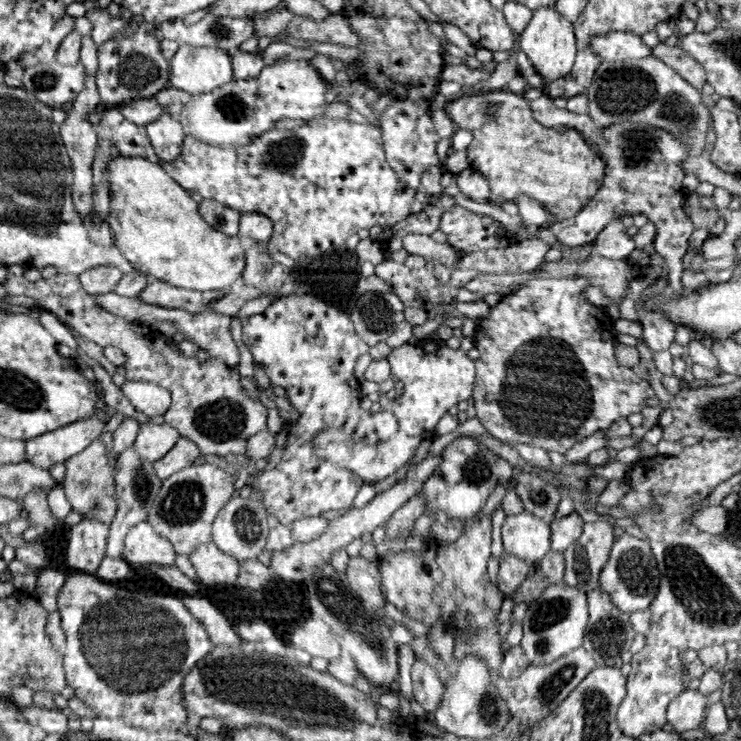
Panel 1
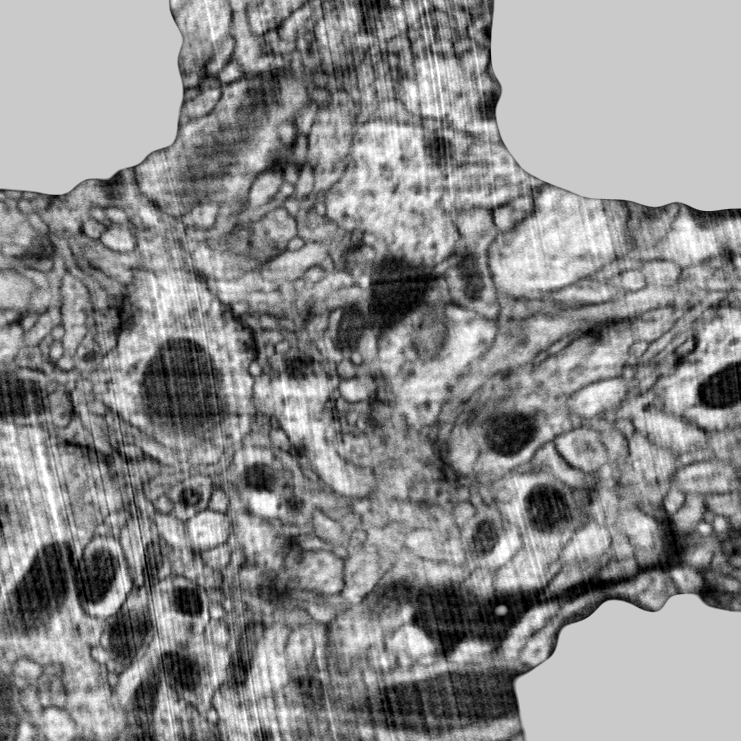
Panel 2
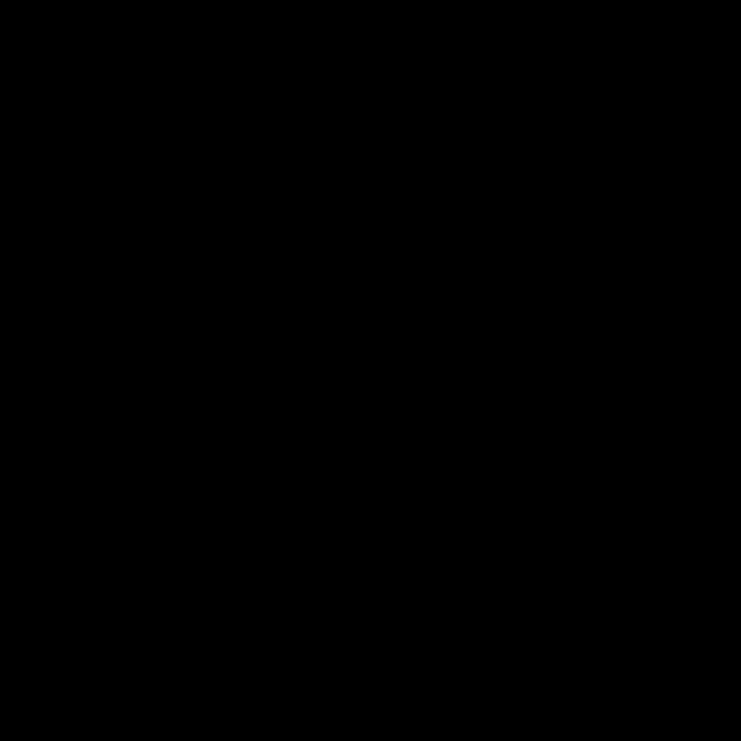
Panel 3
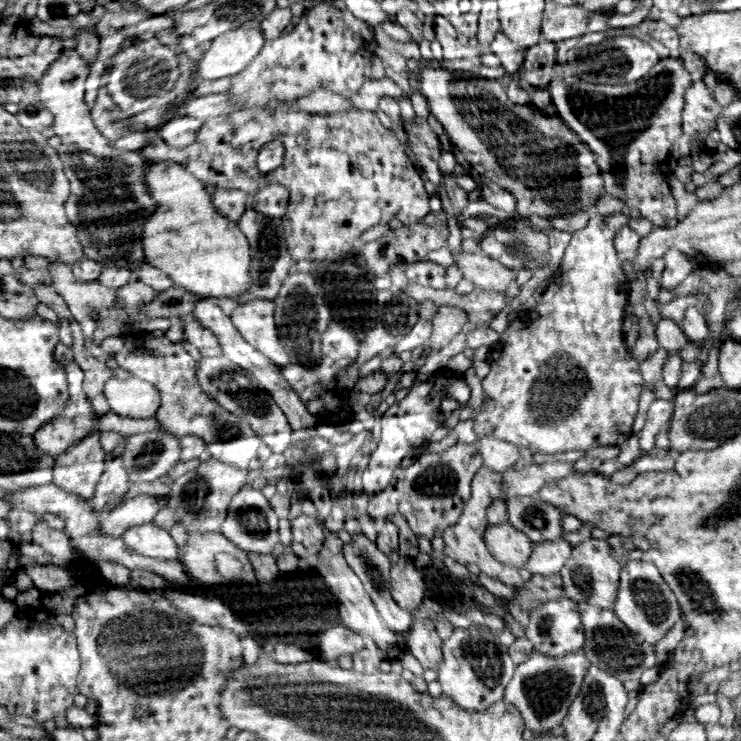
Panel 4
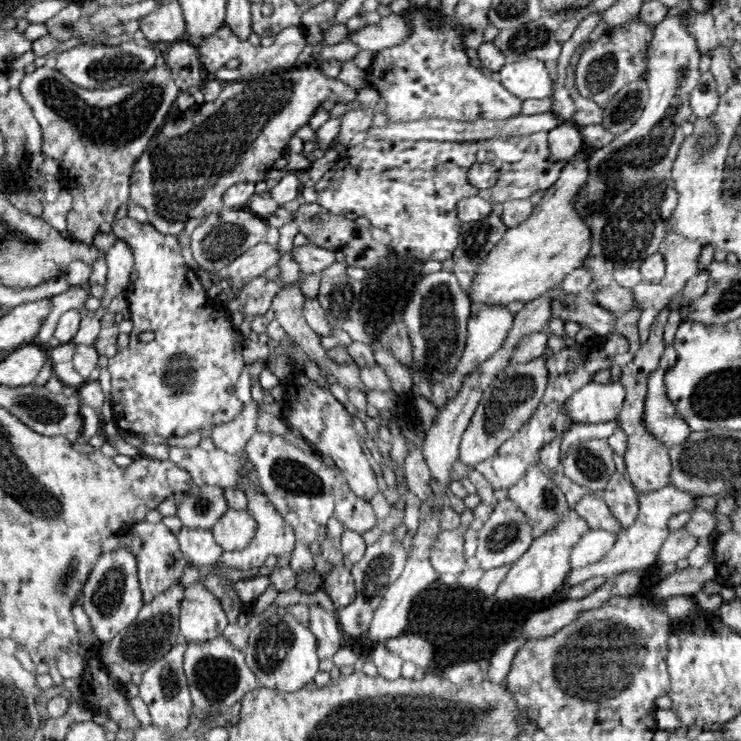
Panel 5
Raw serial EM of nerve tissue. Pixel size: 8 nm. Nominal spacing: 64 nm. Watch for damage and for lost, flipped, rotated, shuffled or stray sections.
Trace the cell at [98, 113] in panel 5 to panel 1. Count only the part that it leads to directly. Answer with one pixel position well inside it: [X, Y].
[645, 173]

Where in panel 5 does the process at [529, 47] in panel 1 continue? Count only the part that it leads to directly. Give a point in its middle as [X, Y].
[202, 0]

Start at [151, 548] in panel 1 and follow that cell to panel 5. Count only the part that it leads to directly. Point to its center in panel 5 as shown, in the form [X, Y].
[595, 544]

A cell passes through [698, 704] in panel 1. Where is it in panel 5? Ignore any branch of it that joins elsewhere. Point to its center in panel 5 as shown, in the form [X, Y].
[86, 739]

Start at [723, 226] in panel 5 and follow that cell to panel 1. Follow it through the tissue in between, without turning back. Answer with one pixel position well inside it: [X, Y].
[8, 147]

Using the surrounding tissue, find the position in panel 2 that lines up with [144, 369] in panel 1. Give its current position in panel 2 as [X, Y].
[599, 369]

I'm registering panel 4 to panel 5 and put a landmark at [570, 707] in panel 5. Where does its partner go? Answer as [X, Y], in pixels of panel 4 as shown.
[180, 695]

